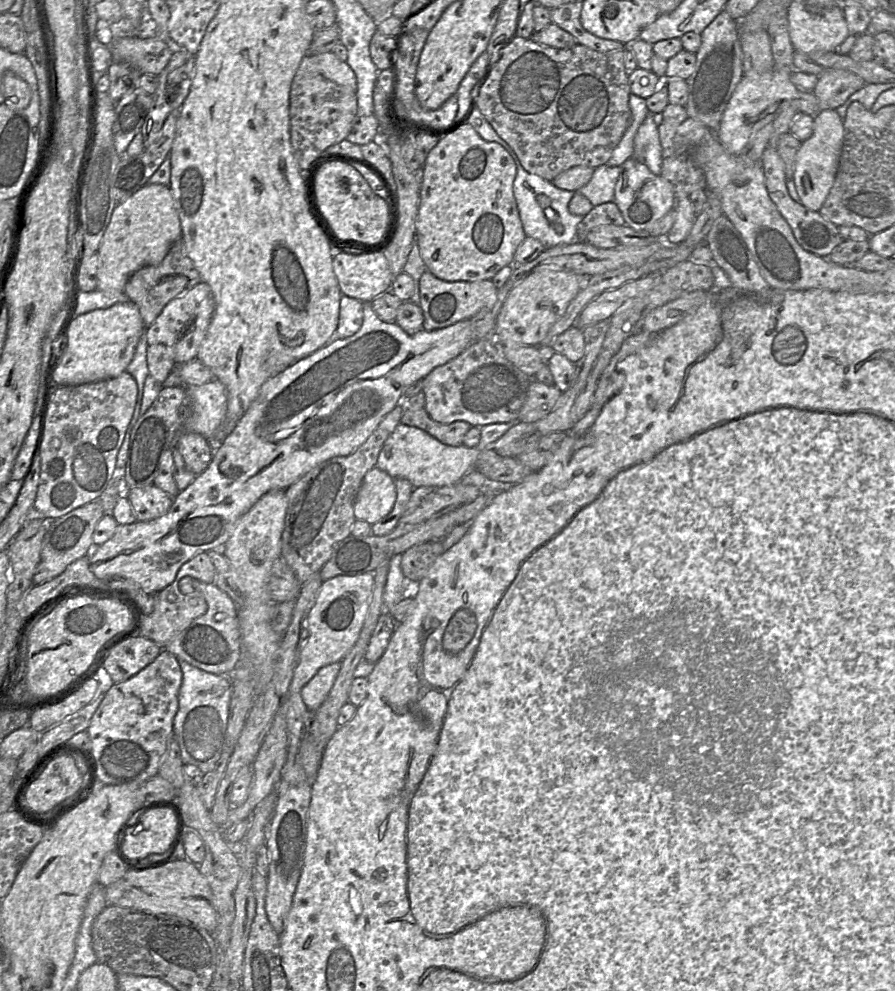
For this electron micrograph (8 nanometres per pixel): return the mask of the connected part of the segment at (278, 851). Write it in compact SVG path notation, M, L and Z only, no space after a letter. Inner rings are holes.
M299 783L278 796L266 839L269 872L265 909L271 926L279 936L284 930L285 920L303 867L311 790L312 783Z

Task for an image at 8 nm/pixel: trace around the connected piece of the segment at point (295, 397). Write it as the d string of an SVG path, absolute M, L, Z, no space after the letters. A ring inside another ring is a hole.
M363 303L363 323L361 328L354 335L344 339L331 340L328 344L292 364L277 376L268 379L262 385L257 398L252 402L245 414L238 421L234 430L223 440L223 442L213 447L214 452L212 461L208 468L201 474L197 475L191 484L174 497L173 504L168 512L165 515L150 521L136 521L125 525L118 524L112 538L100 546L95 546L89 553L88 559L90 570L98 579L126 579L133 581L144 593L148 595L159 593L172 584L182 565L191 560L197 554L208 552L210 550L220 550L222 552L222 547L230 537L233 527L238 519L245 514L261 496L273 489L284 490L288 488L311 469L330 458L348 456L355 452L374 432L382 419L392 411L394 407L403 402L402 394L408 386L422 380L434 368L444 365L456 358L466 348L477 341L479 340L477 340L477 337L475 336L474 322L470 319L461 320L448 327L433 331L421 329L410 335L395 322L384 322L380 320L373 311L371 304Z

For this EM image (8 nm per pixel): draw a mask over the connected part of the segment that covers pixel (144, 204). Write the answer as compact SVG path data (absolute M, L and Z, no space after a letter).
M146 184L124 202L118 204L101 240L98 290L123 291L130 276L137 270L158 265L170 247L182 237L175 200L168 186Z

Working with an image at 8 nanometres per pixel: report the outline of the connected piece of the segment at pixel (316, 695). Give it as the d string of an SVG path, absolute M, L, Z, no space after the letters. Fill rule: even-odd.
M341 661L326 665L301 689L307 709L314 713L326 699L341 668Z

